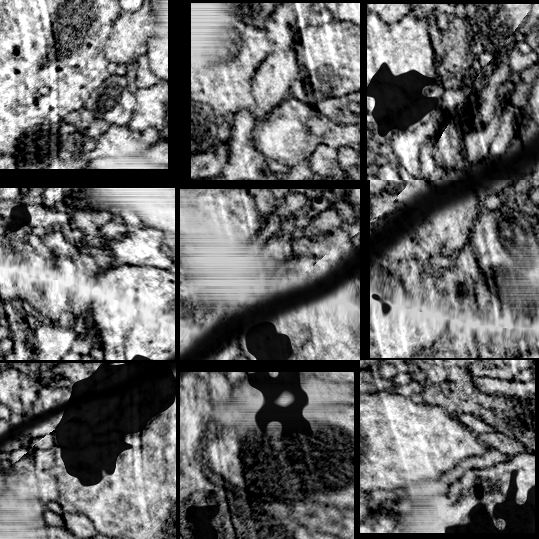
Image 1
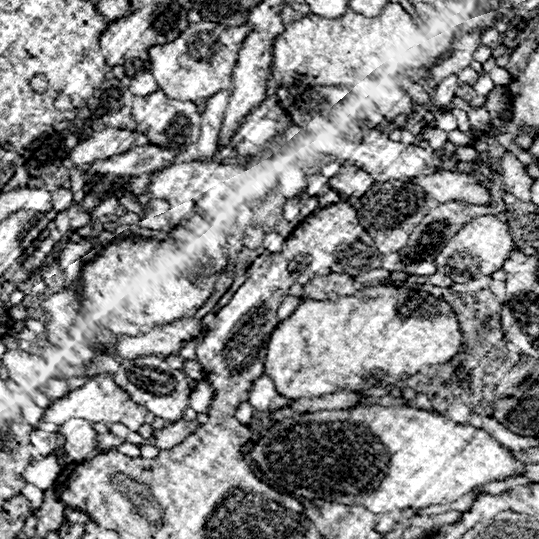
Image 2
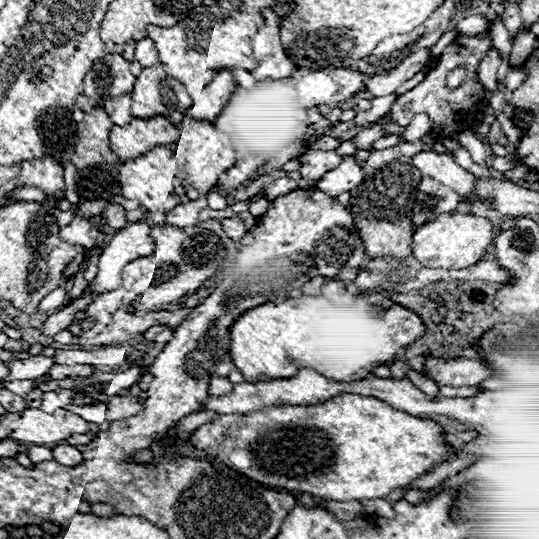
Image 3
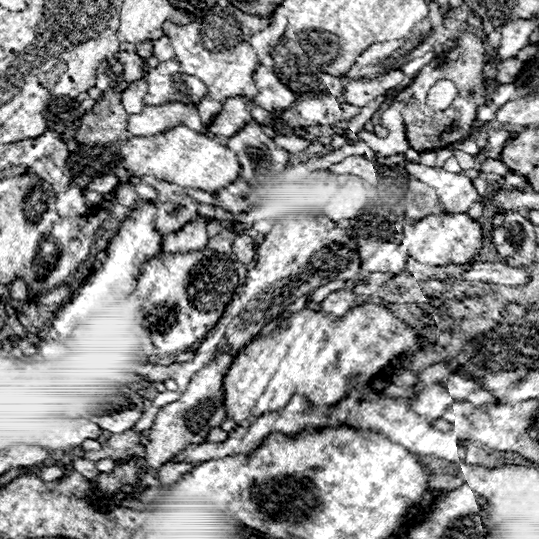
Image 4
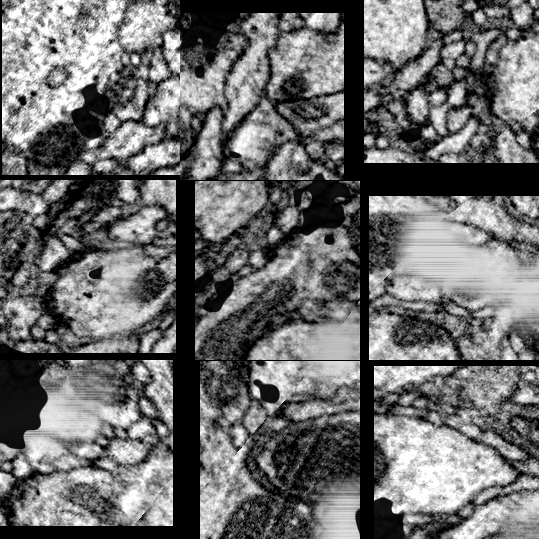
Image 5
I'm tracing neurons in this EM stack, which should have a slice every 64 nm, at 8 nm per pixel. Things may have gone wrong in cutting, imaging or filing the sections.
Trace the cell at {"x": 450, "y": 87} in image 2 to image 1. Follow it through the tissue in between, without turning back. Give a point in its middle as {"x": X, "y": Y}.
{"x": 448, "y": 144}

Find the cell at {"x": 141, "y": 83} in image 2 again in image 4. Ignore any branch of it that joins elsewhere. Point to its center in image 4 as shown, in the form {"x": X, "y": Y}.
{"x": 163, "y": 49}

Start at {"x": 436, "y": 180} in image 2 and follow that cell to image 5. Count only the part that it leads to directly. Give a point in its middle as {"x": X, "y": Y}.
{"x": 483, "y": 212}

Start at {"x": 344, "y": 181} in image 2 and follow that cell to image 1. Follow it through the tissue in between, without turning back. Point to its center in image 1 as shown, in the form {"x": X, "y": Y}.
{"x": 328, "y": 219}

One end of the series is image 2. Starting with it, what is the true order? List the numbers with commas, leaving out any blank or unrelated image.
2, 5, 1, 3, 4

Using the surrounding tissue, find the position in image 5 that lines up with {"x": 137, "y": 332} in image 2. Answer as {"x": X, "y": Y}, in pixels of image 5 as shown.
{"x": 89, "y": 346}

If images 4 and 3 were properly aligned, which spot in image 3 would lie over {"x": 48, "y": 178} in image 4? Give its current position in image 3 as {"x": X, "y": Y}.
{"x": 50, "y": 201}

